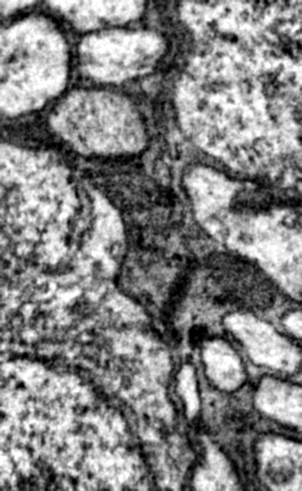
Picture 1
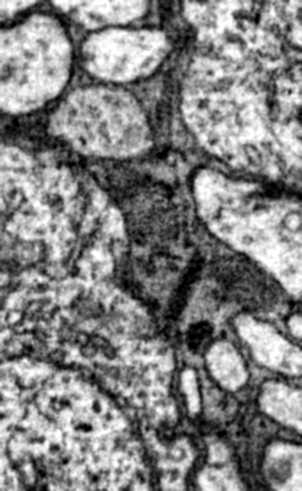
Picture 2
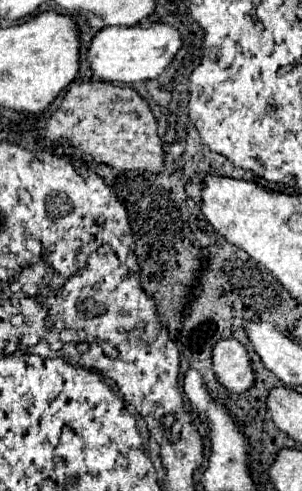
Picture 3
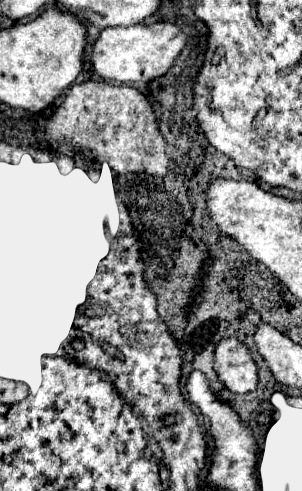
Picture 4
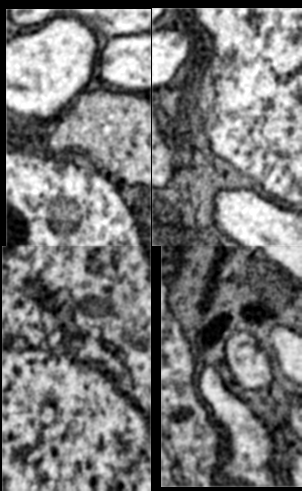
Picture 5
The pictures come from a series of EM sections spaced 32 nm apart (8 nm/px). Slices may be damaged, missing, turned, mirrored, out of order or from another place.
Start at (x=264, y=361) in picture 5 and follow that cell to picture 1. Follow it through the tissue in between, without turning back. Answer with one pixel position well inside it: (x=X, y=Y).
(x=224, y=368)

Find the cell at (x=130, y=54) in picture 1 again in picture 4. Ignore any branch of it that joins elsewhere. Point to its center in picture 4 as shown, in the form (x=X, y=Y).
(x=140, y=54)

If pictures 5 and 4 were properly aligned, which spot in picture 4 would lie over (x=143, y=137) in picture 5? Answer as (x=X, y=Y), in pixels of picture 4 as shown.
(x=138, y=128)

